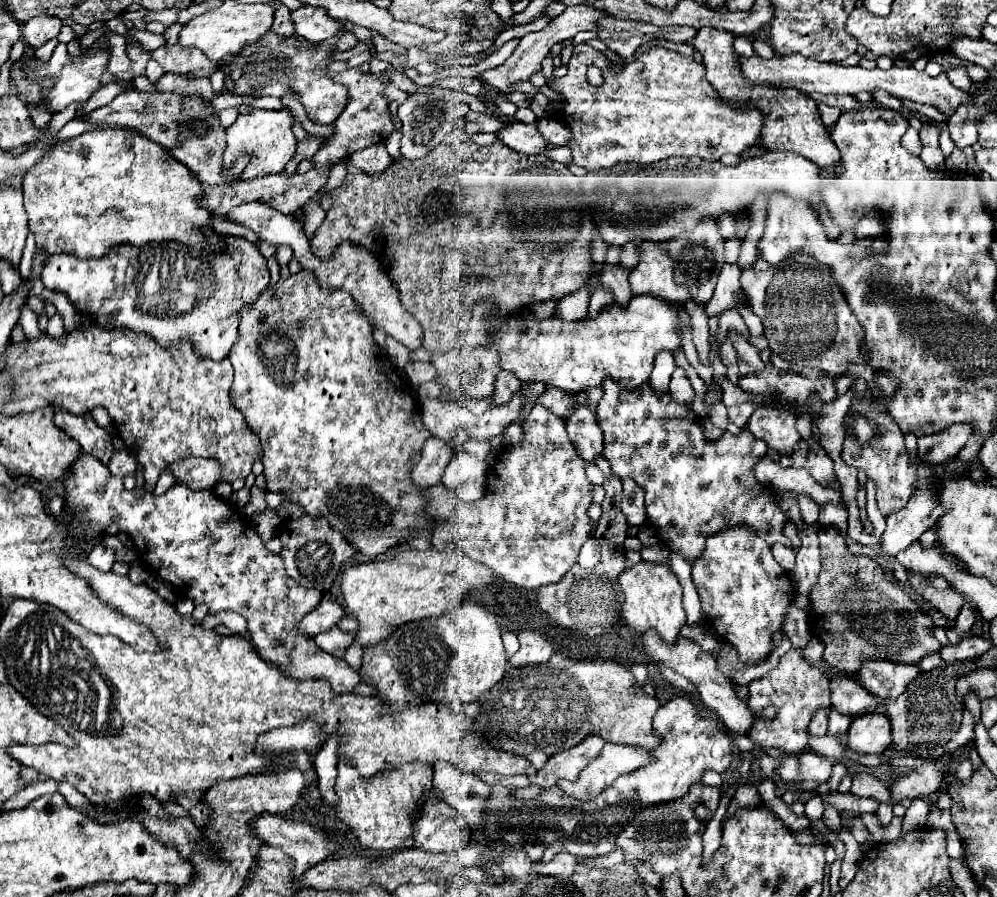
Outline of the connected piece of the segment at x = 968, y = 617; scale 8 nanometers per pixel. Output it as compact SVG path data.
M966 602L966 604L962 606L962 610L960 610L960 616L956 618L954 628L950 628L950 630L948 630L950 640L954 638L954 642L958 644L958 636L962 638L962 634L964 634L964 632L968 632L968 630L974 626L974 622L976 622L976 608L972 608L972 606Z

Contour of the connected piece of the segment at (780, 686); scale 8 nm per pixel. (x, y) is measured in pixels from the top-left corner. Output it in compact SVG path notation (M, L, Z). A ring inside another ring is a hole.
M788 650L780 664L768 672L768 676L762 676L748 684L748 706L754 714L754 724L748 732L748 738L754 744L760 744L764 748L780 748L790 756L800 756L802 750L808 746L808 724L816 710L830 706L830 692L828 692L828 676L818 668L802 658L802 650ZM774 706L776 714L774 718L764 718L764 708Z

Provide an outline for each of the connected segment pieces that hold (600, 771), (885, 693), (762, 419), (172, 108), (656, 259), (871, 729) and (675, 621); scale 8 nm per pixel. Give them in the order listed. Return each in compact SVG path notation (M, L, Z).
M608 742L600 756L596 756L580 774L574 782L570 780L560 780L558 786L572 798L588 802L594 800L604 788L608 788L616 776L632 772L634 768L640 768L648 764L650 754L642 748L632 748L632 746L622 746L622 744L612 744Z
M868 660L856 672L856 678L864 688L868 688L868 692L880 698L896 698L920 672L920 666L894 664L888 660Z
M758 404L748 420L748 430L774 448L780 456L788 456L796 442L802 440L796 420L798 414L794 408L768 408L766 404Z
M128 90L118 94L110 104L90 112L84 120L90 122L104 122L104 124L122 124L130 126L134 130L140 130L144 136L160 144L162 148L170 150L178 144L182 144L182 134L180 134L180 110L182 110L182 96L176 92L166 92L166 94L150 94L150 92L140 92L140 90Z
M640 244L638 256L638 264L630 270L630 286L634 296L652 294L672 304L682 304L690 300L688 290L672 280L674 260L660 244Z
M872 712L852 720L848 728L848 750L856 754L882 754L890 744L890 724L884 714Z
M642 560L632 568L624 570L618 576L618 584L624 592L622 618L626 620L626 624L634 628L638 634L654 628L662 640L674 644L678 640L680 628L686 624L686 612L682 606L682 586L676 574L664 564L652 564Z

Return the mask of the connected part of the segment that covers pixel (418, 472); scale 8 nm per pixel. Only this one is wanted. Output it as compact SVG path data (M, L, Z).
M432 436L426 444L424 444L424 450L422 450L422 460L414 466L412 470L412 482L414 486L418 488L430 488L434 484L440 482L446 466L450 464L452 460L452 450L450 446Z

